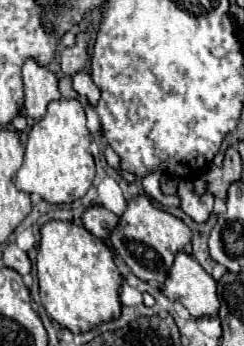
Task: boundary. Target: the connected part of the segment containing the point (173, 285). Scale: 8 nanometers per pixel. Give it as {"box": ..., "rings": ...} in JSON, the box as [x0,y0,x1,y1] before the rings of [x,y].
{"box":[163,252,217,318],"rings":[[[185,252],[177,254],[165,280],[163,294],[173,302],[181,302],[193,318],[217,318],[217,282]]]}

